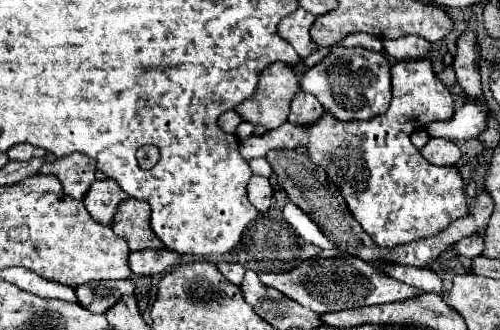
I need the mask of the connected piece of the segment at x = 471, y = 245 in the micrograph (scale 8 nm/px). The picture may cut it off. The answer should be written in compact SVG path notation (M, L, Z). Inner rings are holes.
M480 235L480 237L466 237L466 239L458 241L458 243L452 247L452 253L474 259L474 257L480 255L482 249L484 249L484 239L482 239L482 235Z

